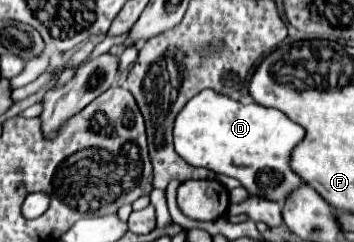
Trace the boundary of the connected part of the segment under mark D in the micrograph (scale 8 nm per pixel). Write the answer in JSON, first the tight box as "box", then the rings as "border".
{"box":[175,90,305,202],"border":[[[201,90],[193,96],[175,120],[175,152],[191,166],[203,166],[237,178],[251,196],[283,202],[297,188],[305,186],[303,178],[289,166],[293,148],[305,138],[305,128],[281,110],[261,104],[241,104],[213,90]]]}

